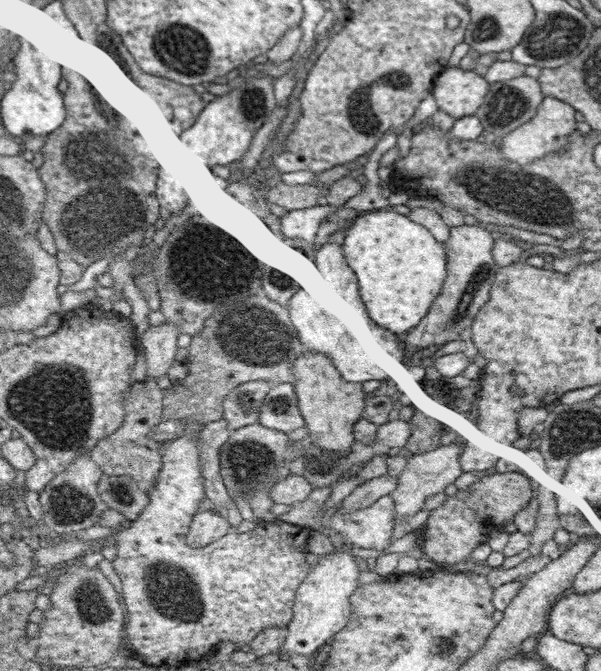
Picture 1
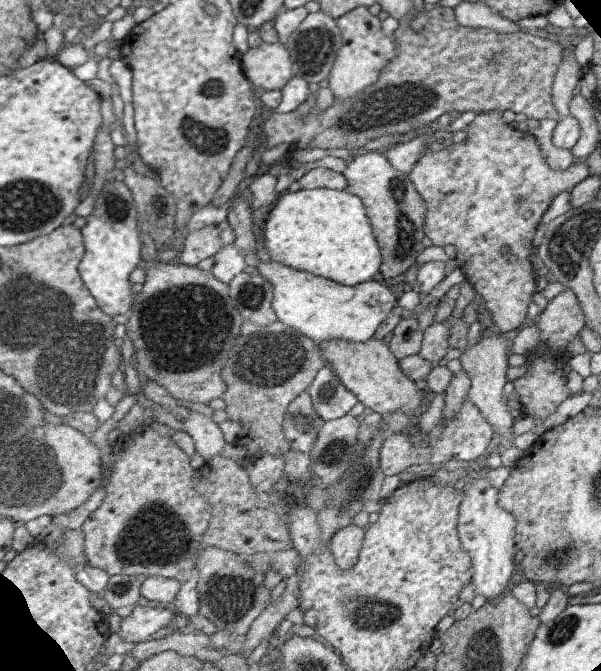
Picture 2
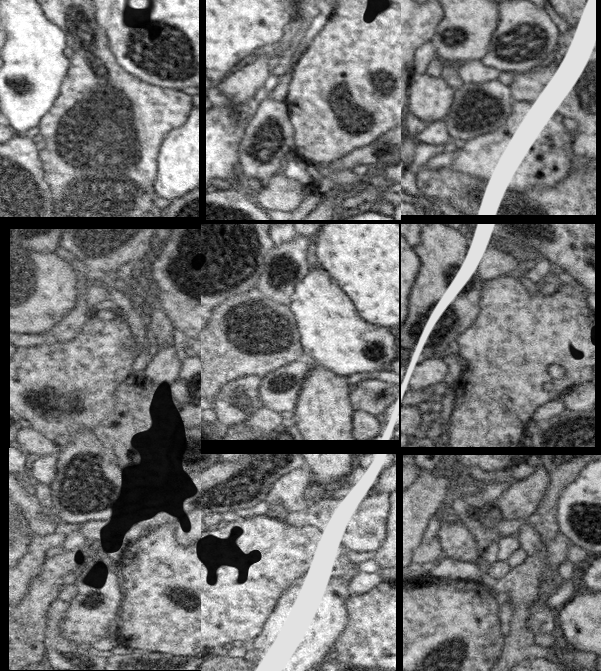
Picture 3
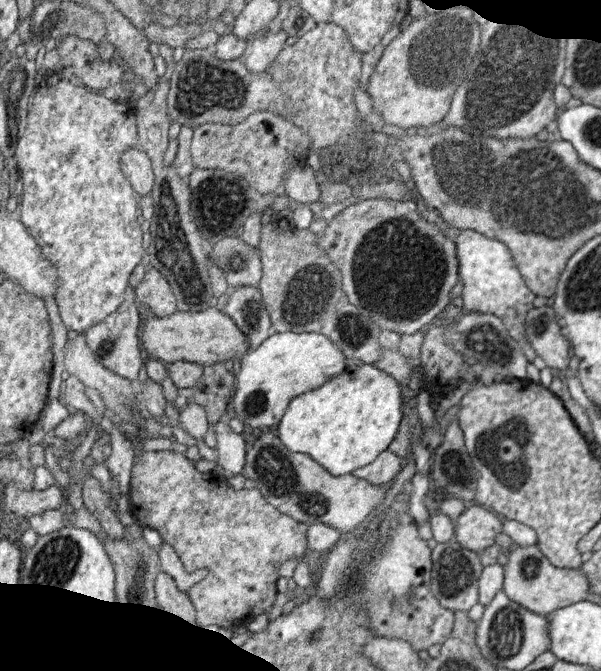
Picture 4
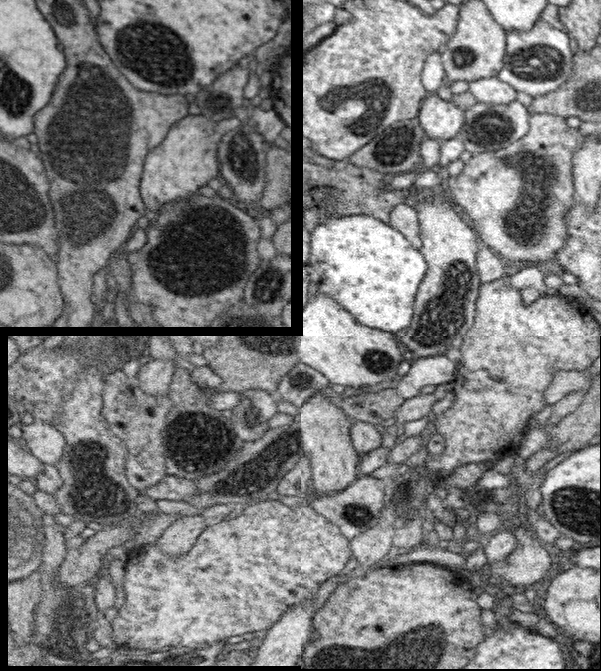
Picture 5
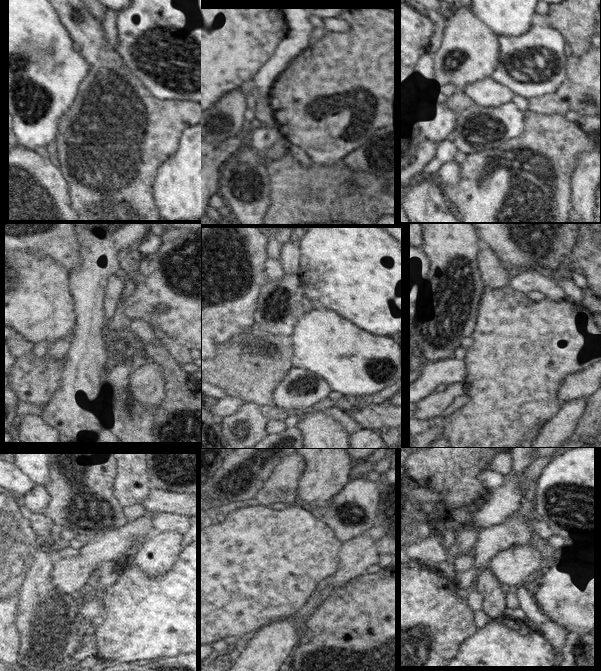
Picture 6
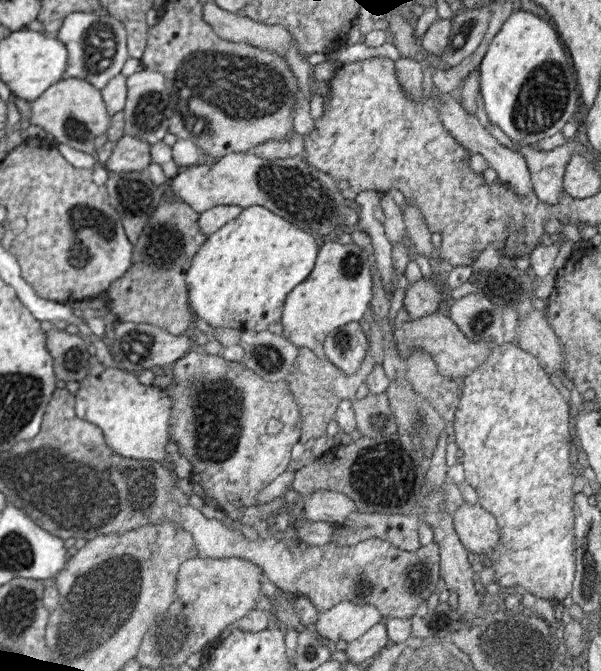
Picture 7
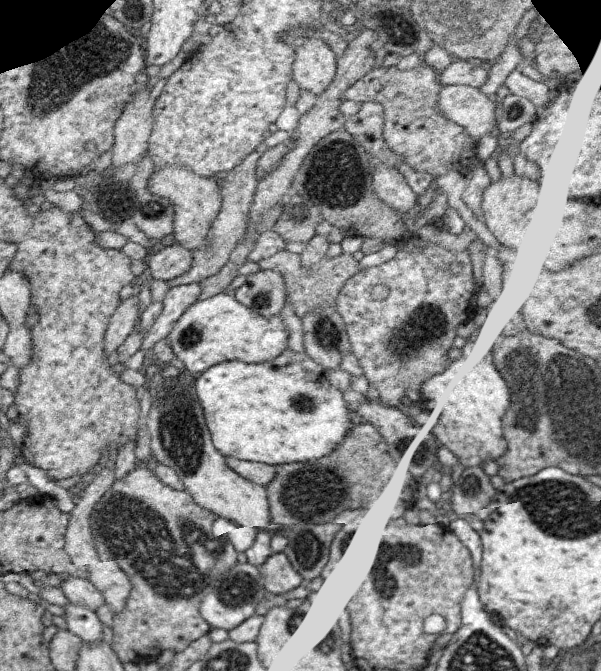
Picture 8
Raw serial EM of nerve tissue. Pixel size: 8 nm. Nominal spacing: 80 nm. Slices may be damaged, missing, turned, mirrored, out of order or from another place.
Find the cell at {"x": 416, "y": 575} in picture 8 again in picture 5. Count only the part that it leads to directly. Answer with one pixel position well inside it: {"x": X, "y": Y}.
{"x": 339, "y": 96}

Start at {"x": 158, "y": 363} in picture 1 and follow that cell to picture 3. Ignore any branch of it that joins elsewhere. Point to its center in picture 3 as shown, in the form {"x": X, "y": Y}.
{"x": 164, "y": 367}

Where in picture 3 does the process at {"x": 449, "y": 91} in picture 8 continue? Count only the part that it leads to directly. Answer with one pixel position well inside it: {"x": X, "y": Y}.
{"x": 35, "y": 445}

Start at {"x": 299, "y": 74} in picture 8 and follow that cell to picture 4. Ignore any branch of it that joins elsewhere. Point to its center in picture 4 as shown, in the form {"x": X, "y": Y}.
{"x": 137, "y": 170}

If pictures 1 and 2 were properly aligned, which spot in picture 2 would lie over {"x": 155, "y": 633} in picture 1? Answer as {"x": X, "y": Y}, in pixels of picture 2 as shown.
{"x": 377, "y": 648}

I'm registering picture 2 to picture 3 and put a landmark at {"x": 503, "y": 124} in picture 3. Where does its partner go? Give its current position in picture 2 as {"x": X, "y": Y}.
{"x": 342, "y": 45}

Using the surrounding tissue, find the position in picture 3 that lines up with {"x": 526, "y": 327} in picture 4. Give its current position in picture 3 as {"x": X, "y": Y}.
{"x": 234, "y": 113}

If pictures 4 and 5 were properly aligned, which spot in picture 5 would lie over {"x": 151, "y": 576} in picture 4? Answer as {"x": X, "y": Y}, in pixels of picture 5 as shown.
{"x": 569, "y": 414}

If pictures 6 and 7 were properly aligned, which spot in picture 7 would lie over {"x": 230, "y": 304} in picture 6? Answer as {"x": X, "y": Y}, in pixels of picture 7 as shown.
{"x": 250, "y": 397}

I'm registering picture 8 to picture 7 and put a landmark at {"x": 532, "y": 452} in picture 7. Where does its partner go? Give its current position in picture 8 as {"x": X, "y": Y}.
{"x": 215, "y": 82}

